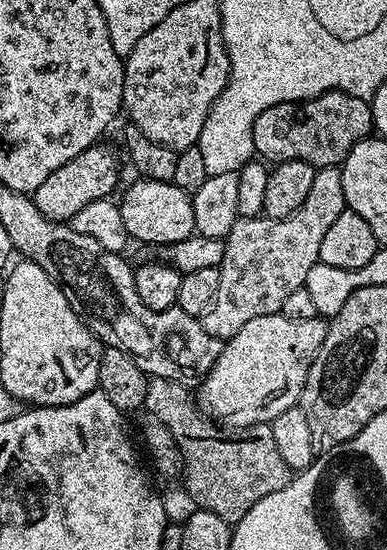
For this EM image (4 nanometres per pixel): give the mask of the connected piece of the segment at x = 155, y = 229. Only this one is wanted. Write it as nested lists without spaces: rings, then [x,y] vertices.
[[[141,177],[135,180],[126,192],[121,192],[123,195],[120,198],[124,227],[131,240],[155,243],[158,249],[164,249],[169,243],[182,243],[189,235],[195,234],[191,192],[180,189],[173,182],[152,181]]]

